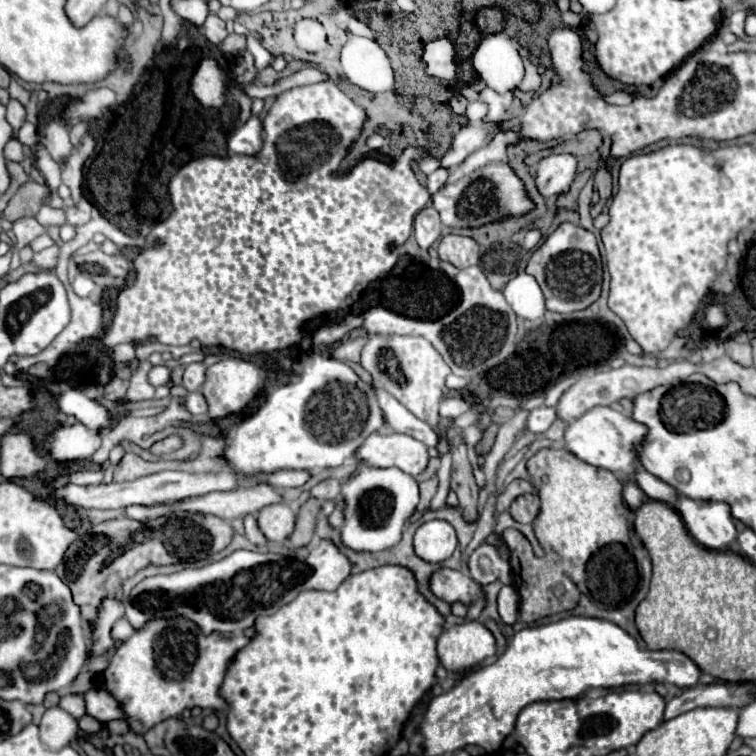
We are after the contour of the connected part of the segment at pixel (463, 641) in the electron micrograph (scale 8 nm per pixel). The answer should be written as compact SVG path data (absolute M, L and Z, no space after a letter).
M479 621L455 625L439 637L439 659L447 671L463 671L491 655L495 655L495 639Z

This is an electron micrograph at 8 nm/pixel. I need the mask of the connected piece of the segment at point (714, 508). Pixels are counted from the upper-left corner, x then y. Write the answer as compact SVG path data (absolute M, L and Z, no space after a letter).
M679 495L673 505L683 517L687 531L707 549L727 549L735 541L737 531L731 519L731 509L721 501L695 501Z

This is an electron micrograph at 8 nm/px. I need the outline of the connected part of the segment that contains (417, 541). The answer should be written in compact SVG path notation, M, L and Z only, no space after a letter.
M427 521L423 523L413 537L415 553L427 563L441 563L451 557L457 547L455 529L447 521Z

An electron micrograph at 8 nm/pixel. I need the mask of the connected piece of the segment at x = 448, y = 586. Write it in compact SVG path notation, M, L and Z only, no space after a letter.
M445 567L433 573L431 591L447 603L459 601L463 605L471 605L479 595L483 595L481 585L475 583L467 573Z

